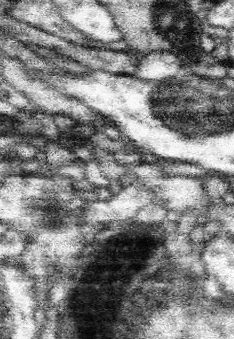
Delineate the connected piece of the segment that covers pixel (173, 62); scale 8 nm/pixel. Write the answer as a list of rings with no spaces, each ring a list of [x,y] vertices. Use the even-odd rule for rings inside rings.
[[[153,51],[139,56],[134,76],[147,83],[159,83],[165,79],[183,75],[183,61],[173,51]]]

